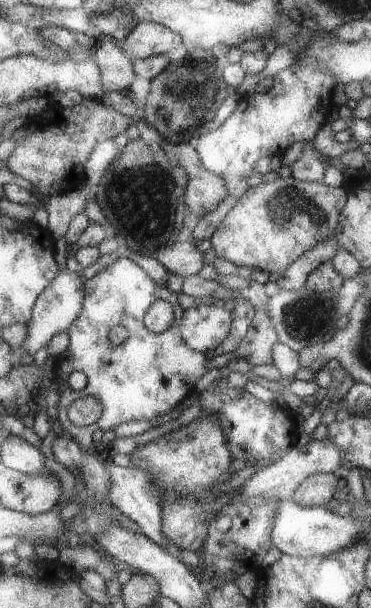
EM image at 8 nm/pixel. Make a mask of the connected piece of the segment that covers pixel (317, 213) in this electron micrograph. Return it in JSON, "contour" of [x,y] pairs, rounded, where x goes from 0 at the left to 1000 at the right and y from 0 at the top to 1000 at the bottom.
{"contour":[[[749,291],[741,298],[674,308],[585,372],[566,400],[585,423],[609,426],[633,438],[722,446],[733,457],[752,456],[814,418],[846,408],[846,401],[868,398],[895,385],[906,387],[919,349],[933,334],[935,311],[925,304],[889,308],[868,298],[811,298],[798,293]]]}

